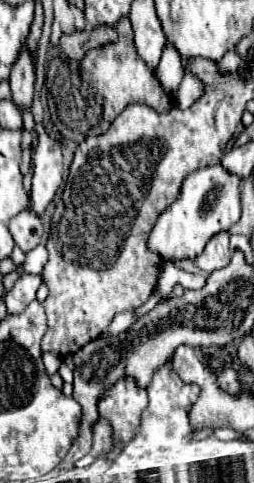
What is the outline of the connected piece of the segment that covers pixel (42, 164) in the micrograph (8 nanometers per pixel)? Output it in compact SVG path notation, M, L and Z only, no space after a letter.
M36 123L34 129L40 139L32 155L34 177L32 177L32 191L30 191L30 211L42 215L64 181L62 179L63 155L60 143L46 135L42 123Z

